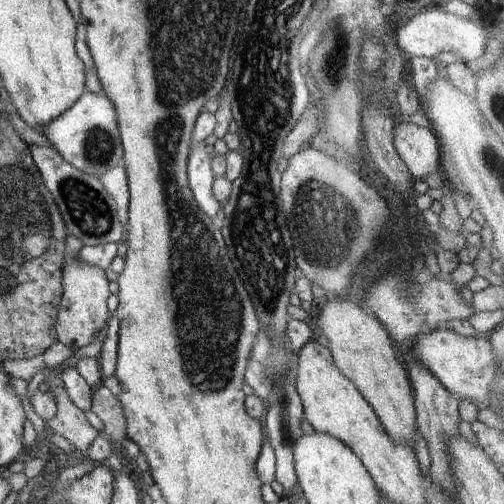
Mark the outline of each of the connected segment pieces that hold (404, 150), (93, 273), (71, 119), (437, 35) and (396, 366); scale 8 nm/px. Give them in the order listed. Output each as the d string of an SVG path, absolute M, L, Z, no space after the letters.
M399 123L393 128L393 145L409 173L423 180L442 167L440 142L430 127Z
M70 252L63 266L61 280L63 293L57 310L55 329L58 341L69 349L78 350L82 346L92 344L103 334L103 329L111 314L106 307L106 301L111 294L108 289L111 281L100 267L92 266L80 259L74 259L74 256L76 254Z
M85 90L74 106L53 118L41 134L57 150L64 162L87 175L98 177L123 164L123 148L116 111L104 92L94 94Z
M441 7L432 8L422 13L406 15L395 29L398 48L402 48L408 56L420 58L437 57L442 52L452 52L462 62L474 61L484 54L486 43L490 40L488 24L476 24L470 18L463 18L444 11Z
M332 300L322 308L316 326L320 326L322 334L328 338L327 347L336 366L370 403L391 439L395 443L408 443L414 449L417 422L413 388L404 362L380 321L352 301Z

